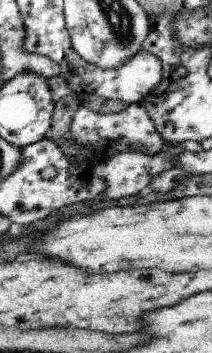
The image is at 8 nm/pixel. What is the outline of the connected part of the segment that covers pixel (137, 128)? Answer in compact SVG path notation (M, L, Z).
M131 103L121 112L104 115L81 105L73 116L70 133L79 146L89 148L93 162L111 158L117 152L140 152L154 156L166 148L153 120L140 103Z

